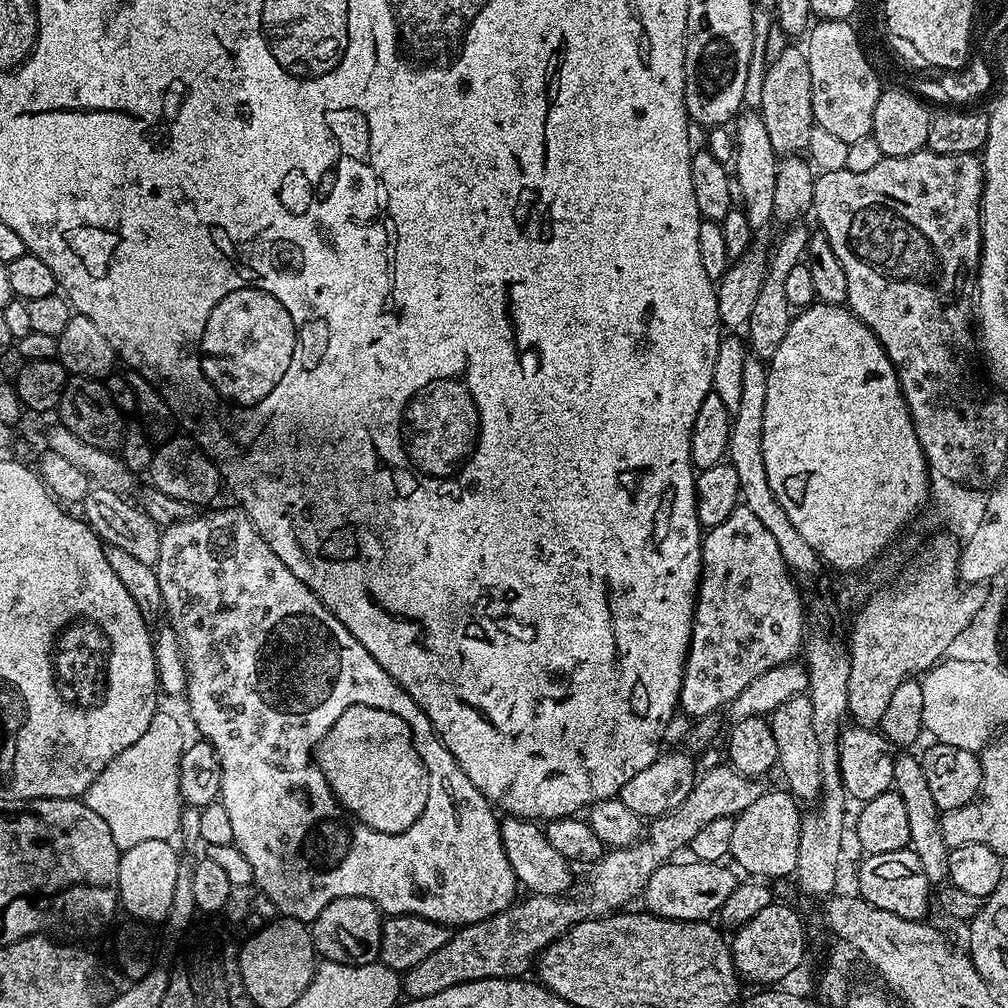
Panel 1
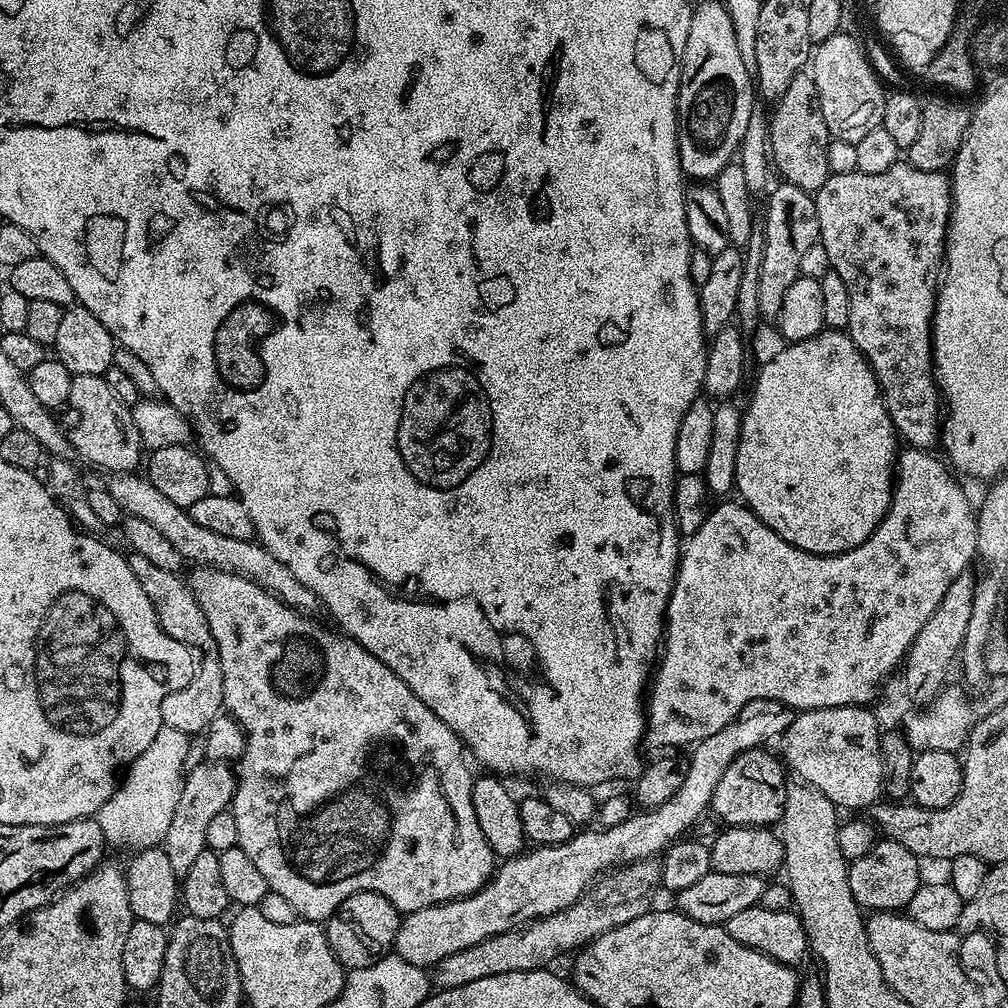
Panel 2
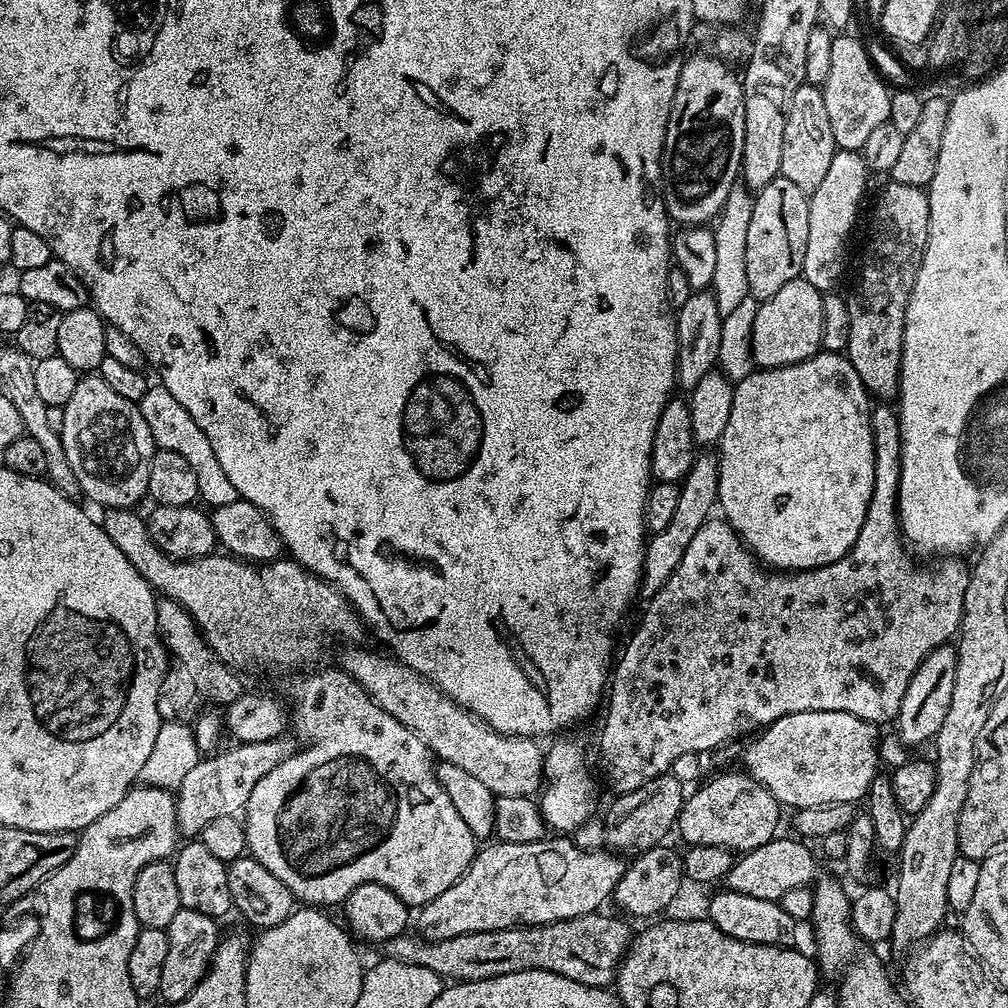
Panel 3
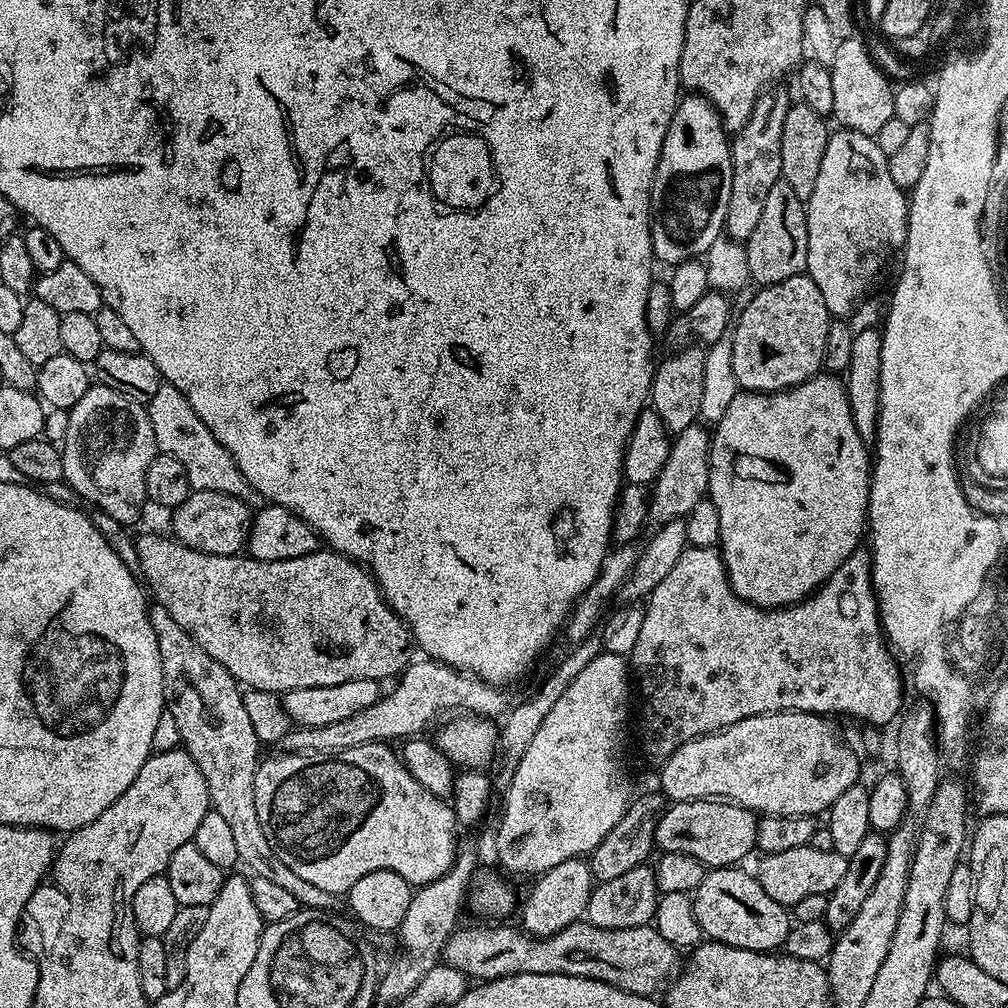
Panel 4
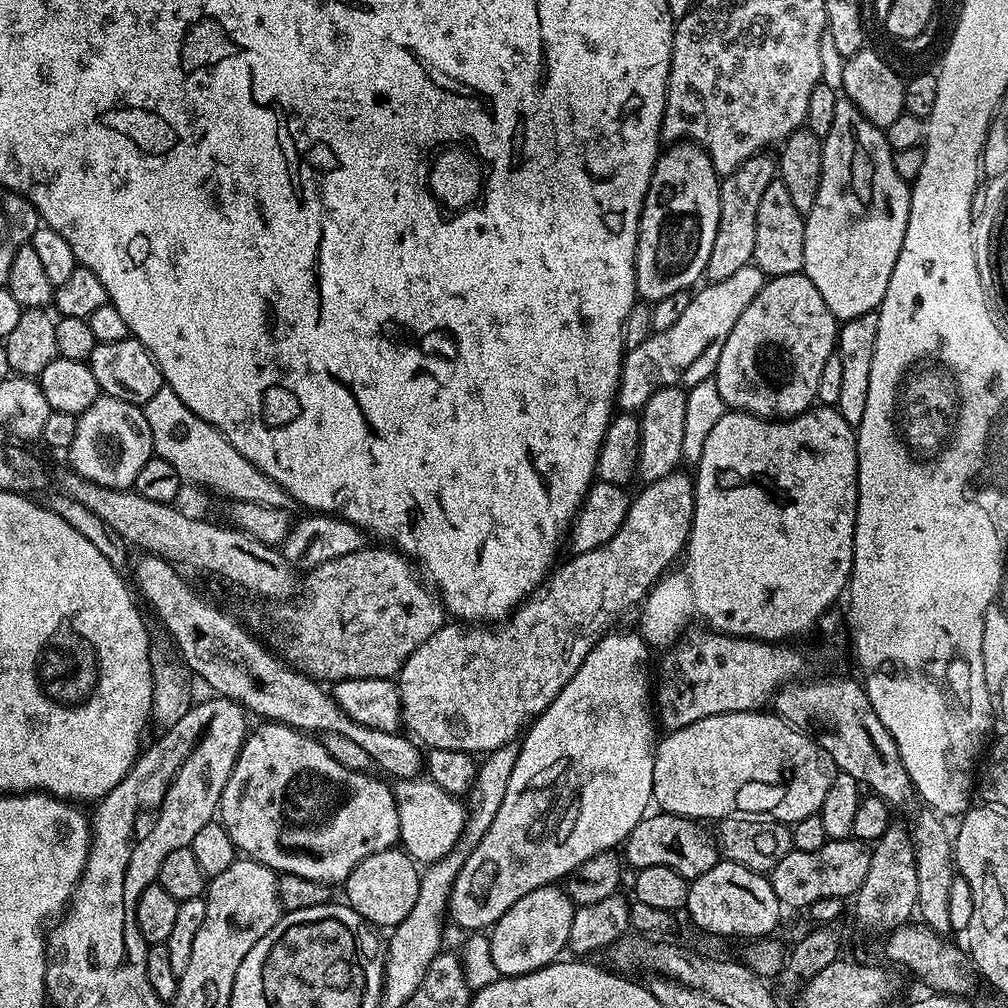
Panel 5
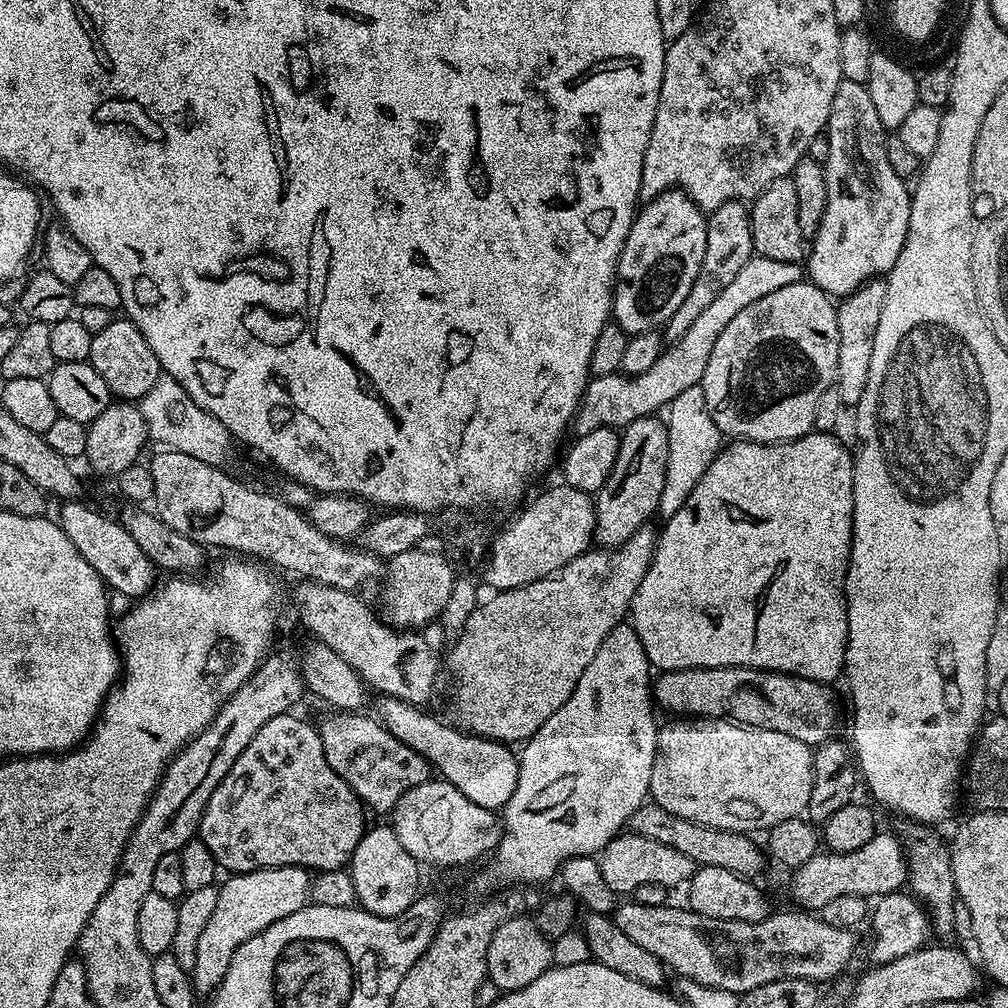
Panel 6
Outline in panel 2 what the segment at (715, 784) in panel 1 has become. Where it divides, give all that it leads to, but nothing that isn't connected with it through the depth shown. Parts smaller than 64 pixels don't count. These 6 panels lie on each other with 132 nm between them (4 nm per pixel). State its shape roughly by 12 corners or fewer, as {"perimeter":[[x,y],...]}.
{"perimeter":[[659,859],[599,877],[566,910],[466,946],[440,990],[532,972],[653,911]]}

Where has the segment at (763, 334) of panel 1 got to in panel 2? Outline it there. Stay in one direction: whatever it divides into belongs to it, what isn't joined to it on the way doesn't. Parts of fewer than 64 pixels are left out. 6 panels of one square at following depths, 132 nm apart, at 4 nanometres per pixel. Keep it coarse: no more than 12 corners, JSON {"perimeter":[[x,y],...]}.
{"perimeter":[[780,182],[764,208],[761,317],[820,239],[813,193]]}

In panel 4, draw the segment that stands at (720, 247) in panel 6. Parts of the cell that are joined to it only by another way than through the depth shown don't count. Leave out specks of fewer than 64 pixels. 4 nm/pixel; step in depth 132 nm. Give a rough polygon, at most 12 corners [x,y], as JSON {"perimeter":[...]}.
{"perimeter":[[757,96],[731,137],[724,232],[747,242],[782,177],[790,99]]}

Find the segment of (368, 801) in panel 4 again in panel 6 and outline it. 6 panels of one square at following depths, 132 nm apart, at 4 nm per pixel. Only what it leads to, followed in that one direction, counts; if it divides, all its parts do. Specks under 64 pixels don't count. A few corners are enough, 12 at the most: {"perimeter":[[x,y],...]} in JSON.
{"perimeter":[[296,714],[210,794],[228,874],[344,868],[365,805]]}

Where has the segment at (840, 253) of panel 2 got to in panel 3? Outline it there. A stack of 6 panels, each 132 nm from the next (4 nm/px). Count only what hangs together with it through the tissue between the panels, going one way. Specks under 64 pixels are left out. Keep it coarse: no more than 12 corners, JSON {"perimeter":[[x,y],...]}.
{"perimeter":[[925,189],[872,208],[846,355],[880,402],[898,392],[906,306],[926,250]]}

